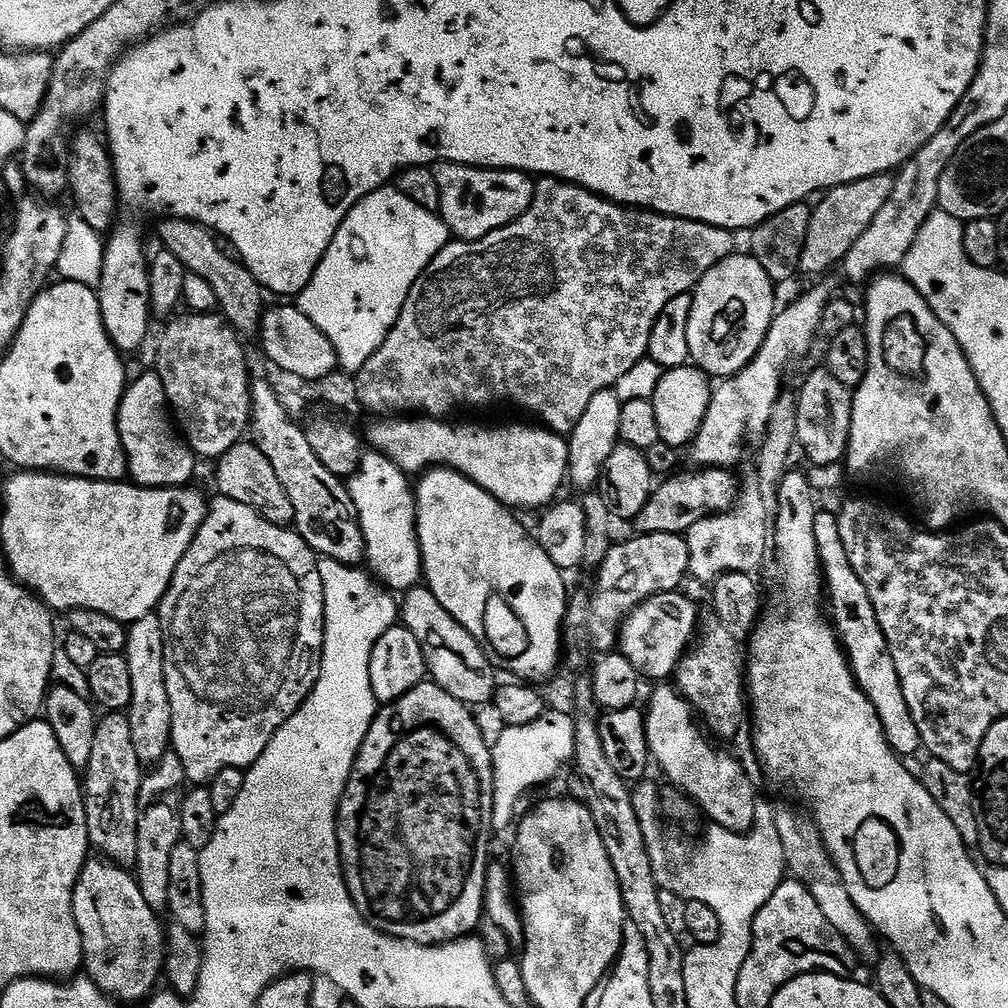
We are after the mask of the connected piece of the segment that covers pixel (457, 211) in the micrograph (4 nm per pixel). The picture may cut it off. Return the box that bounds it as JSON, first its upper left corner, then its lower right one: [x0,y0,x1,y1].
[432,163,536,242]

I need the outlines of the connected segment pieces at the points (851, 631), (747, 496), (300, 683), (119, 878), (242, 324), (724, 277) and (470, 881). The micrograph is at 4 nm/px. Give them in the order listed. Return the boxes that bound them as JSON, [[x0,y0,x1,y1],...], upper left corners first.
[[814,510,922,758],[686,474,770,582],[158,495,324,786],[72,858,166,1004],[160,218,266,333],[686,254,777,378],[336,682,494,944]]

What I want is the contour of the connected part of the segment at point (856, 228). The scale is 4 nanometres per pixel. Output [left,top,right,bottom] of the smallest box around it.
[800,174,896,276]

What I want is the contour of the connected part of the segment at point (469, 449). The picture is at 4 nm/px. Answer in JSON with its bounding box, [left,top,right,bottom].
[366,418,567,509]

